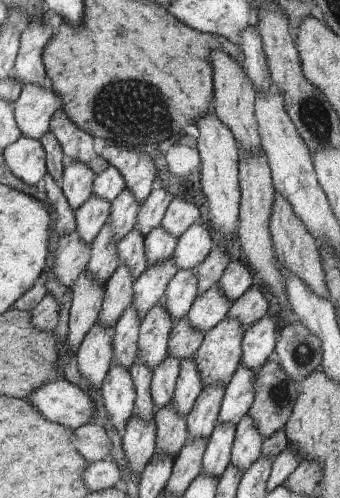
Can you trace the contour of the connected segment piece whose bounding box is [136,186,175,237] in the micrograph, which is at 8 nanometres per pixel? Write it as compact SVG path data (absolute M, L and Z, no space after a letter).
M158 186L156 190L152 190L152 194L148 194L146 202L140 207L136 224L144 237L154 228L161 226L169 202L172 202L174 197L164 186Z

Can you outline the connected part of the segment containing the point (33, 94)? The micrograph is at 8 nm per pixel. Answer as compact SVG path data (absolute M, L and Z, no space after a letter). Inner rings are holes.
M24 84L14 106L23 135L41 139L50 130L52 116L63 106L63 97L52 88Z

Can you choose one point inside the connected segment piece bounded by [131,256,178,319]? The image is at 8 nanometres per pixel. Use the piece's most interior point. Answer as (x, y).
(150, 287)

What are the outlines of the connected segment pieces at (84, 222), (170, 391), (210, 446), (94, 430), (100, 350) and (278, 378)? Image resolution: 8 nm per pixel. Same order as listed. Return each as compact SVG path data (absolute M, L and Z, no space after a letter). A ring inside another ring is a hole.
M90 194L90 198L77 208L75 218L77 227L82 242L91 244L102 226L109 220L111 213L111 203L96 194Z
M166 356L164 362L154 368L151 392L153 403L158 410L173 399L180 369L181 361L174 356Z
M217 424L210 434L204 451L201 474L219 478L230 464L230 455L236 432L236 424Z
M86 423L74 430L77 448L88 462L98 462L110 457L112 442L108 435L111 431L105 424L94 423Z
M98 322L88 330L77 350L76 360L82 378L101 390L113 361L112 340L115 326L104 328Z
M273 356L257 371L254 400L247 412L261 436L267 439L276 430L286 427L296 398L294 380Z

